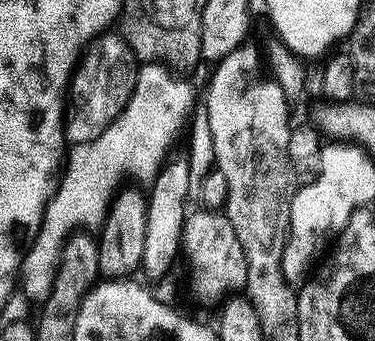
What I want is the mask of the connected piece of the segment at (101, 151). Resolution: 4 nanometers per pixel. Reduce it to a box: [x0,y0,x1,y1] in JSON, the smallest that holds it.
[19,63,193,304]

